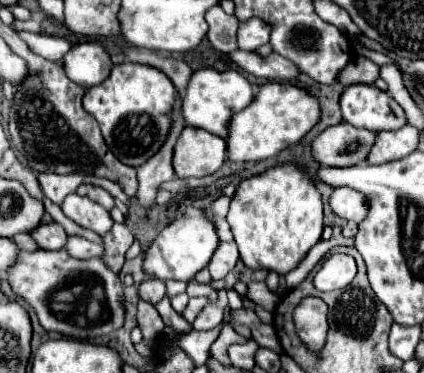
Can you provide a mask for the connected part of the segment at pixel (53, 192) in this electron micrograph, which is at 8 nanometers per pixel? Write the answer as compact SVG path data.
M40 173L38 175L42 193L52 199L56 205L62 205L64 197L74 193L78 189L78 185L86 183L86 177L82 175L56 175L56 173Z

